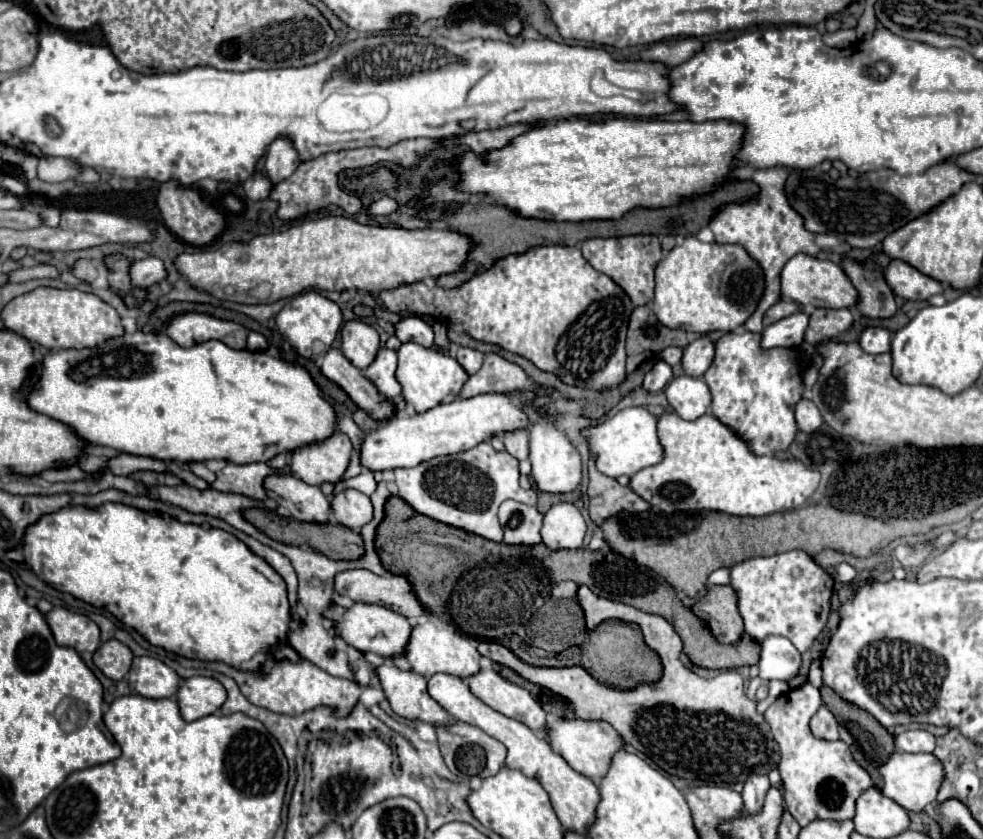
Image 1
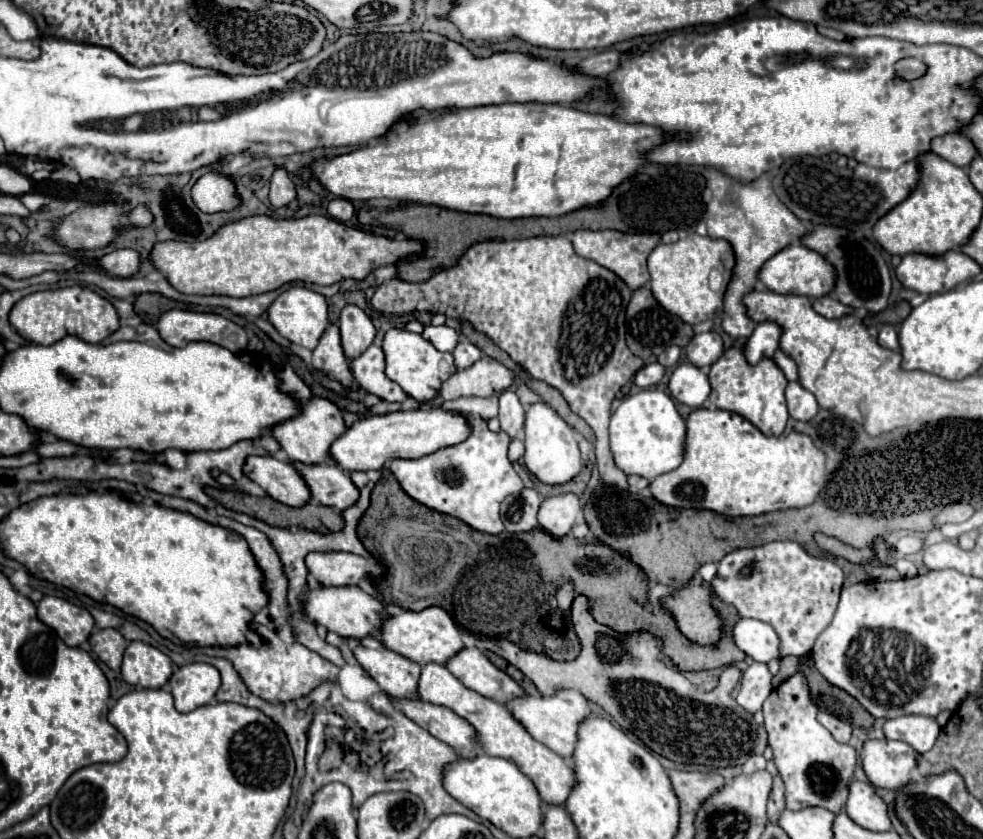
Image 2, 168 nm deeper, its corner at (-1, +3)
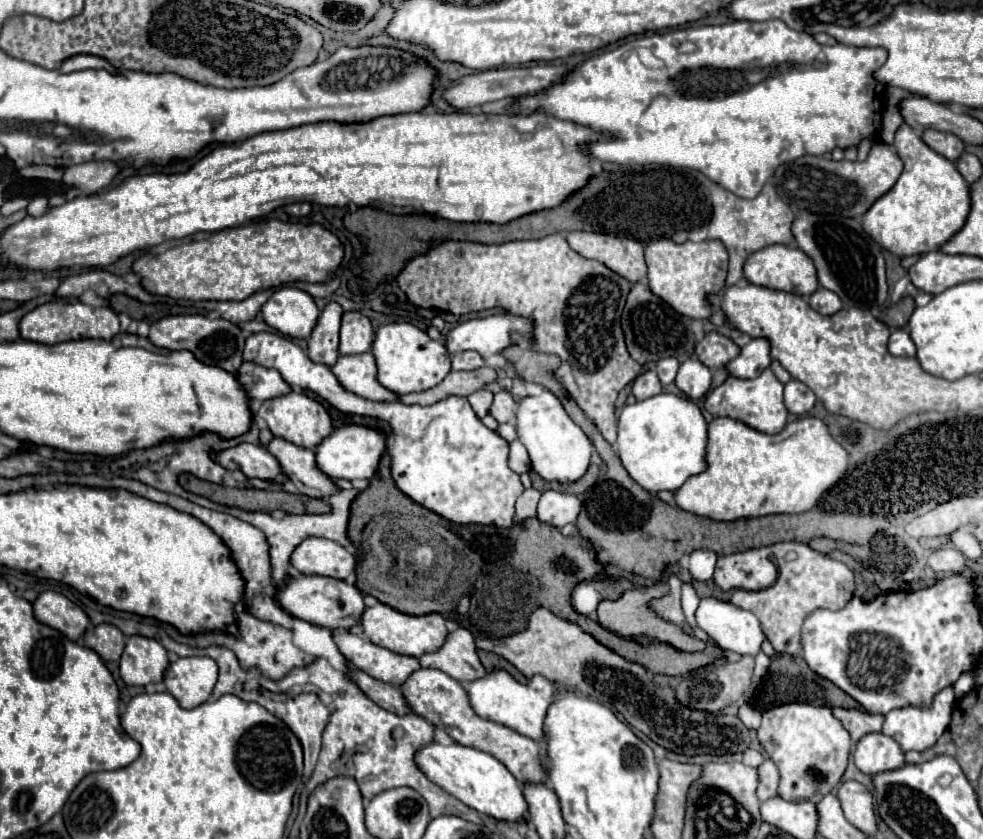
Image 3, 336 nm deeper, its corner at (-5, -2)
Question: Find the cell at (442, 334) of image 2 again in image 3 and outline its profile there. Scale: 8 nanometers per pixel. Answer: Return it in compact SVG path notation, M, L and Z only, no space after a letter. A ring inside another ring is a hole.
M508 314L468 320L452 328L446 336L446 350L450 354L474 350L482 358L500 354L508 344L526 344L532 330L532 320Z

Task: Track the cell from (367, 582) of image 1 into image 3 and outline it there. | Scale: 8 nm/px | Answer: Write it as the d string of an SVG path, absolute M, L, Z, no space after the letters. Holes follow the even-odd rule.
M306 538L290 558L292 566L304 574L348 580L356 574L356 560L338 542L324 538Z

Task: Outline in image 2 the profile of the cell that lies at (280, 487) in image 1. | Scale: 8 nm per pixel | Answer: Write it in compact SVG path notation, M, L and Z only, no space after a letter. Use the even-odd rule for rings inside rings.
M250 455L246 457L242 469L246 477L284 505L300 507L310 499L310 489L302 483L302 479L298 479L298 471L294 471L294 467L286 461L278 461L272 455Z

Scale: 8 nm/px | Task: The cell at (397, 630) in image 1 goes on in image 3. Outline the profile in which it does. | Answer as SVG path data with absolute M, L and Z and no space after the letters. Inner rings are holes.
M326 576L288 578L286 584L278 588L278 592L280 592L278 602L288 614L328 630L336 630L336 628L350 630L352 626L358 626L362 622L362 612L366 610L364 594L356 586L350 586L342 580L326 578Z

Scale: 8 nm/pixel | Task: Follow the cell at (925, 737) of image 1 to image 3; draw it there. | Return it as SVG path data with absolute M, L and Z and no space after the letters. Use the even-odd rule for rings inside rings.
M946 688L942 690L936 698L934 698L934 704L930 708L898 708L898 710L892 710L886 714L884 718L884 726L882 726L882 732L890 738L894 738L900 748L904 752L908 750L926 750L926 748L932 748L936 744L936 740L942 736L942 732L948 728L950 724L950 712L954 708L954 690L952 688Z

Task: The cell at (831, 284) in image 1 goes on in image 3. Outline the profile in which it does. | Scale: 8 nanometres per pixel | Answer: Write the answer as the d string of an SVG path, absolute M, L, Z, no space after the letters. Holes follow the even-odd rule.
M782 244L768 246L764 250L750 254L744 264L744 276L748 282L752 282L756 286L782 290L782 292L794 292L798 296L810 296L818 290L818 276L816 276L816 268L814 268L814 262L810 260L810 256L806 256L798 248L788 248Z

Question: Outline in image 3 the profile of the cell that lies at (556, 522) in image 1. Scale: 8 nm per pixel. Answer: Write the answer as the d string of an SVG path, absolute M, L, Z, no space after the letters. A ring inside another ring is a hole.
M546 490L546 492L542 492L542 498L538 502L536 518L554 528L562 528L570 522L576 522L580 510L582 510L582 502L574 494Z

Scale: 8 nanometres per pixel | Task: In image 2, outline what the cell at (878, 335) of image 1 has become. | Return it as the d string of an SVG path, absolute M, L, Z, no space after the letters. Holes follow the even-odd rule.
M882 325L880 329L880 335L878 335L878 343L886 349L894 349L898 351L900 349L900 343L898 343L898 331L892 327L892 325Z

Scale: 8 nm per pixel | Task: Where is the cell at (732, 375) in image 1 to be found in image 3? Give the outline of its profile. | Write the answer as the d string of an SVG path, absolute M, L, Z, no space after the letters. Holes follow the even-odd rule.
M766 368L758 378L752 378L752 380L728 376L718 388L706 394L704 406L712 416L730 416L764 434L778 434L784 430L788 420L788 410L782 400L782 390L784 390L784 384L774 376L770 368Z

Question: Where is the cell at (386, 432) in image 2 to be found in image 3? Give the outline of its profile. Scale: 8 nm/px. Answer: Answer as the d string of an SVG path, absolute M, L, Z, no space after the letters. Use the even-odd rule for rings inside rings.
M350 424L336 427L334 432L316 448L316 464L330 478L352 480L352 488L362 491L368 487L369 480L354 480L354 478L372 478L378 470L378 464L380 464L384 450L386 450L386 434L382 430Z

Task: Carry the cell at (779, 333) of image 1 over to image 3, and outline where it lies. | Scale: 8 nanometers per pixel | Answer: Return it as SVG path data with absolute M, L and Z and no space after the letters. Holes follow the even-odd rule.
M752 338L740 354L728 362L728 372L736 378L754 378L772 362L770 342L766 338Z

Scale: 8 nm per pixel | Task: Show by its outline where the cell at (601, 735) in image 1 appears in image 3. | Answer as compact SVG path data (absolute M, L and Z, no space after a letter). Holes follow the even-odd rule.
M500 670L500 672L486 674L484 678L478 678L466 686L476 714L480 714L482 718L494 720L498 724L504 724L536 742L546 740L546 732L544 732L546 708L550 708L550 704L554 702L554 692L556 692L556 686L550 680L542 676L534 676L528 684L520 684L508 672Z

